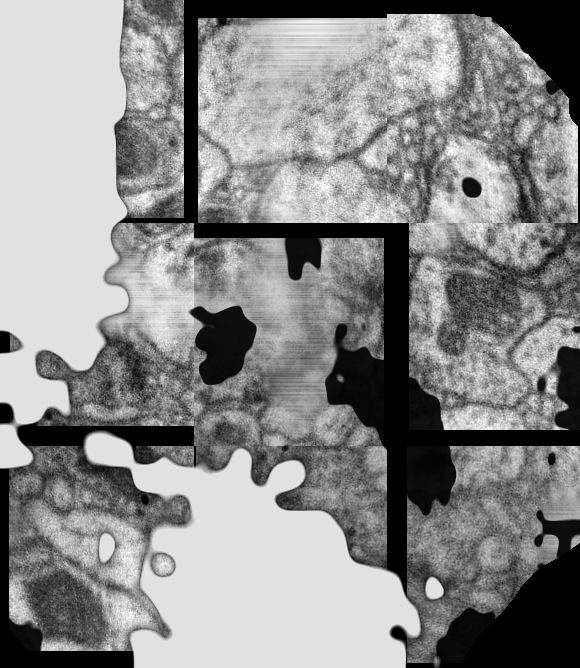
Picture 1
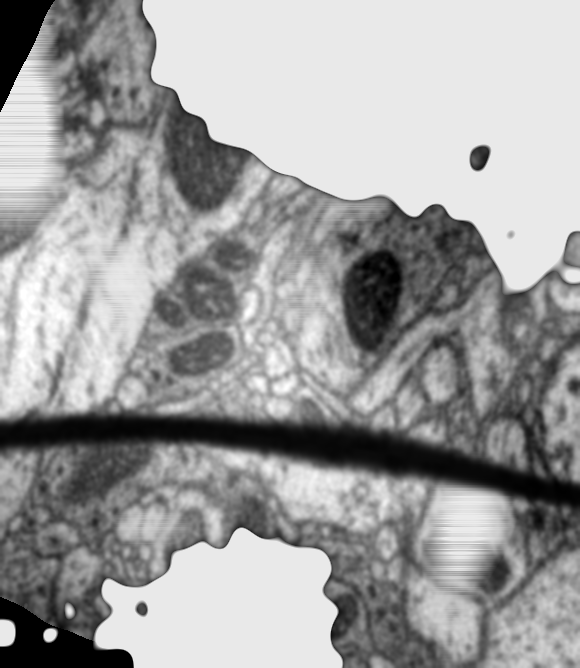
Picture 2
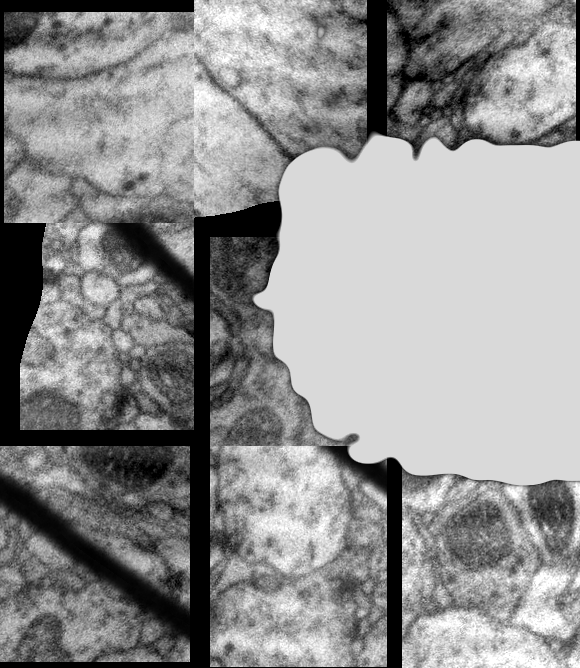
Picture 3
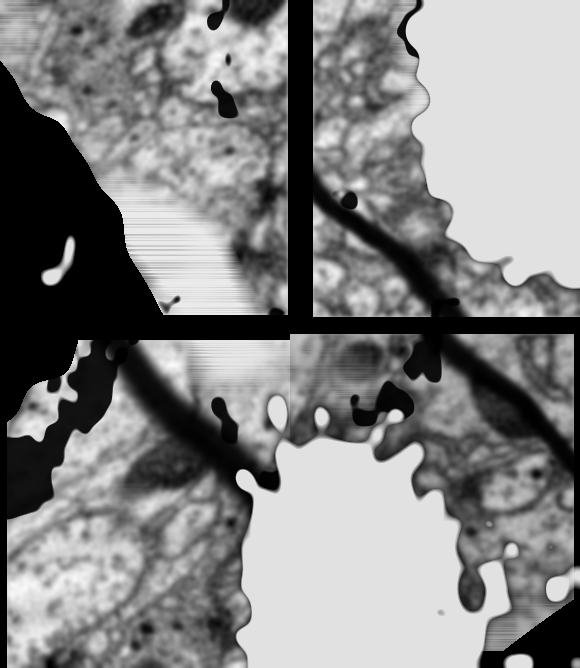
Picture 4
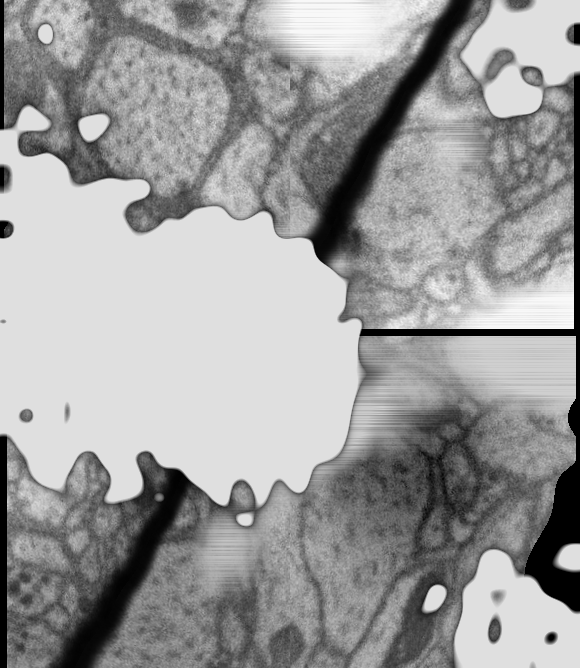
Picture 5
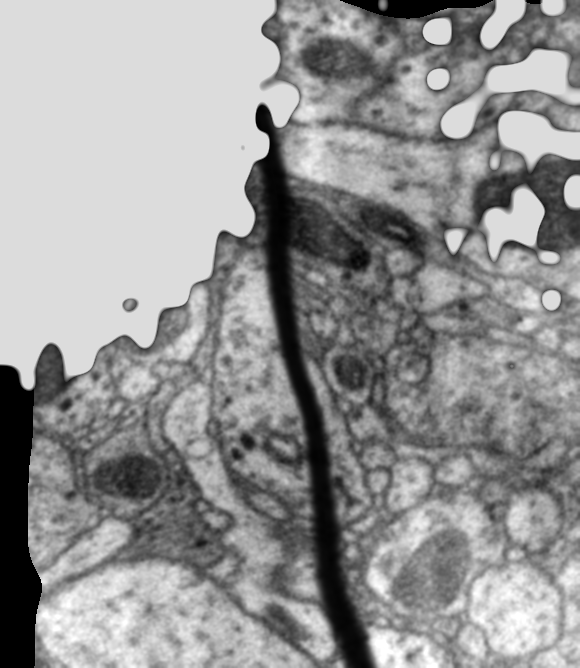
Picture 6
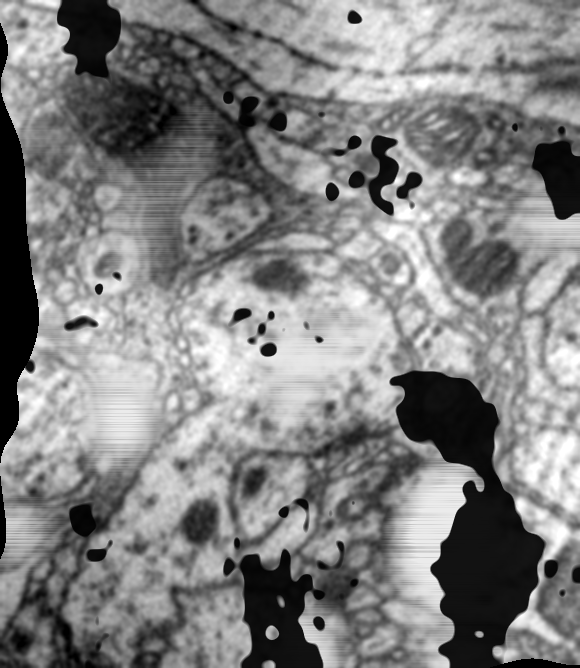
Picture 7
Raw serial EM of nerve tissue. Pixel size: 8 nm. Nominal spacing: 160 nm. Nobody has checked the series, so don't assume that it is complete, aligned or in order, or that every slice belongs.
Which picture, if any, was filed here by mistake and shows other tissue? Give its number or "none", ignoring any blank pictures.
5

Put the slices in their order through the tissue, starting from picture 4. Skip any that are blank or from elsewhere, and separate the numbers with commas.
4, 3, 1, 6, 2, 7

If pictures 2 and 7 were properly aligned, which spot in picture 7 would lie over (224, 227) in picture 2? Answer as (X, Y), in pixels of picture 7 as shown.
(498, 128)

